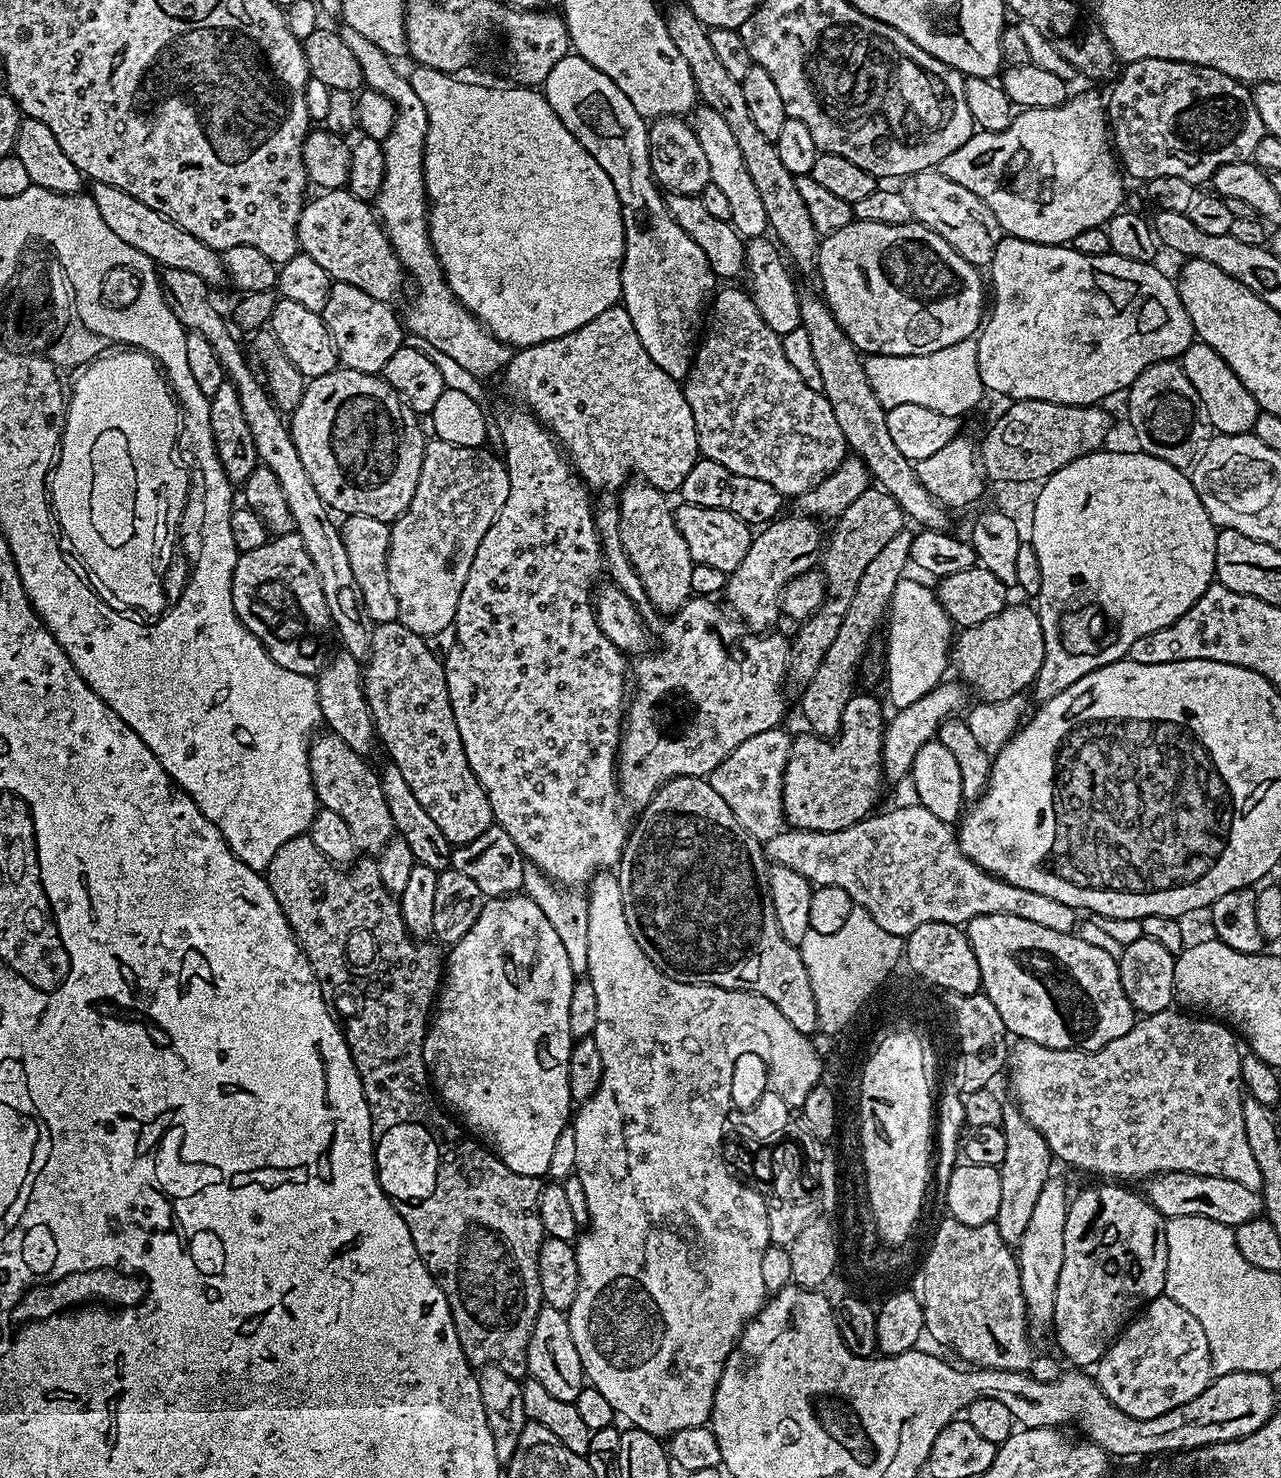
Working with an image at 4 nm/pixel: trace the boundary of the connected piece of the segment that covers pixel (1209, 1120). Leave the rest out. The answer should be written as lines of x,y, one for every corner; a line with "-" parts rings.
1169,1010
1166,1012
1149,1012
1137,1019
1122,1038
1114,1038
1105,1048
1086,1052
1083,1048
1047,1048
1038,1042
1017,1039
1011,1045
1006,1077
1012,1083
1012,1096
1020,1113
1046,1138
1046,1146
1057,1161
1069,1164
1072,1168
1082,1168
1086,1172
1097,1172
1100,1178
1124,1178
1120,1176
1140,1176
1147,1178
1157,1172
1189,1172
1190,1174
1206,1174
1234,1178
1234,1182
1242,1182
1242,1186
1250,1186
1250,1190
1260,1192
1260,1171
1258,1162
1254,1162
1254,1154
1250,1151
1250,1142
1246,1142
1246,1122
1243,1121
1243,1102
1245,1099
1244,1079
1242,1078
1242,1051
1236,1045
1238,1036
1227,1023
1211,1018
1197,1018
1187,1011

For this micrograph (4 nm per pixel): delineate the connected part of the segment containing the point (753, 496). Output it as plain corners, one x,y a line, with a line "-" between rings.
703,458
697,460
678,492
679,495
684,495
683,503
726,510
742,518
742,522
746,522
749,526
771,524
781,515
780,507
786,504
786,497
778,490
774,490
770,482
762,482
762,478
746,478
742,474
734,474
734,470
726,470
726,466
718,466
718,462

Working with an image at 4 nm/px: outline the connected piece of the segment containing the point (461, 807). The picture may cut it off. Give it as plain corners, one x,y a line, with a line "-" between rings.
397,619
375,625
372,650
362,671
364,693
379,743
388,751
387,759
402,770
402,778
406,778
410,790
414,790
414,798
422,802
422,810
434,818
438,830
446,834
453,846
474,842
478,834
486,834
486,830
494,824
490,798
486,798
484,787
478,782
474,770
470,770
470,762
466,762
466,750
462,746
462,734
458,734
458,722
454,722
441,657
434,655
425,637
414,634
414,630

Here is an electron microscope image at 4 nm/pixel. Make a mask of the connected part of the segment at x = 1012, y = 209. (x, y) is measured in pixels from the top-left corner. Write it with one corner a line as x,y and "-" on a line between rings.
1080,92
1075,96
1076,93
1057,108
1017,111
1005,132
973,131
972,137
958,146
954,154
942,158
938,170
950,182
958,182
958,186
966,186
966,190
978,194
994,210
1001,229
1026,242
1068,246
1082,230
1104,228
1108,219
1121,211
1125,177
1110,139
1105,97
1096,92

